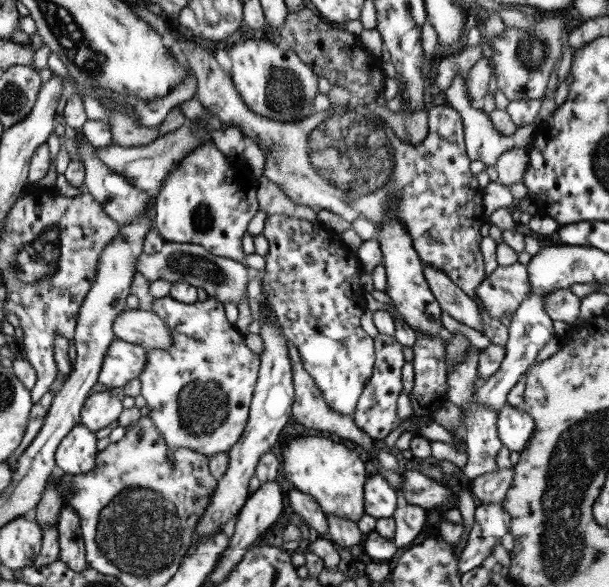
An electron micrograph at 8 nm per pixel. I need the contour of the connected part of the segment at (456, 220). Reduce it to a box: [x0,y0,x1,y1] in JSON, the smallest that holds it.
[171,38,506,344]

